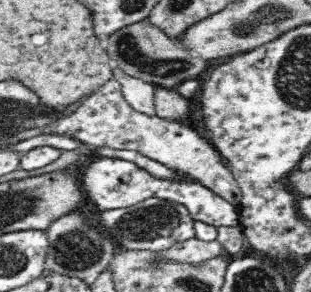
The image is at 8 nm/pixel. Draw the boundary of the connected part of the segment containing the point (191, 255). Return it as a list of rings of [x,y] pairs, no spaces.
[[[198,237],[172,245],[168,250],[159,251],[159,258],[181,264],[200,264],[216,256],[221,256],[222,245],[216,240],[206,242]]]

